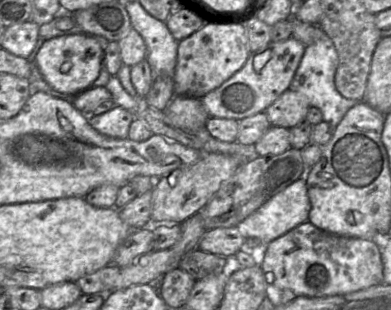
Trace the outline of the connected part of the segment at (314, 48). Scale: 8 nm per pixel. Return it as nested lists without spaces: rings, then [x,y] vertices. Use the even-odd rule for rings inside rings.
[[[323,32],[323,35],[314,43],[305,47],[304,54],[294,74],[289,89],[303,95],[310,107],[320,109],[323,121],[336,127],[347,111],[357,102],[343,97],[336,89],[334,78],[338,65],[338,55],[332,40]]]

